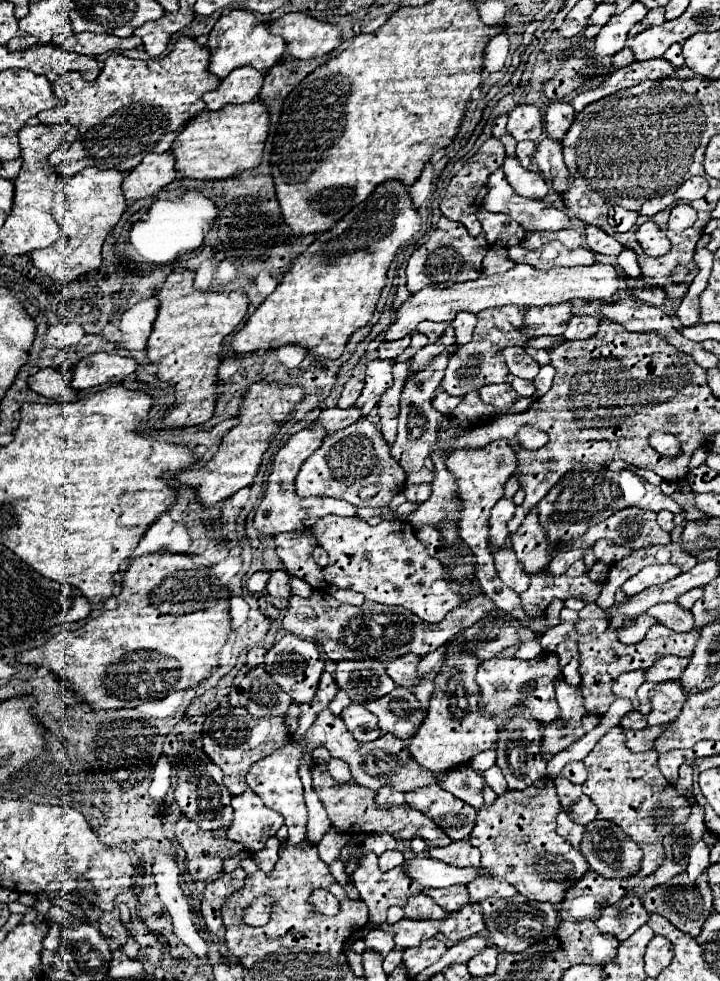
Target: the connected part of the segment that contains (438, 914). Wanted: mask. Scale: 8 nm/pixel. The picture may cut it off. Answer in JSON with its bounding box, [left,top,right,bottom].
[404,895,448,919]

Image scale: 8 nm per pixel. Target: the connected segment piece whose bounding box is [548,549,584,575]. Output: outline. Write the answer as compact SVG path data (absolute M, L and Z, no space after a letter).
M584 549L558 551L556 557L552 559L552 563L548 565L548 573L552 573L552 575L562 575L562 573L566 573L566 569L568 569L574 561L582 559L582 553L584 553Z

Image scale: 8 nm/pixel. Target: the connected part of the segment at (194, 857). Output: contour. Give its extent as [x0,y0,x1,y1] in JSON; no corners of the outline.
[176,815,246,881]

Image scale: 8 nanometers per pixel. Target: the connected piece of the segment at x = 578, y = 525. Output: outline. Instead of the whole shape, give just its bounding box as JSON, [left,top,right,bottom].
[538,469,684,545]

